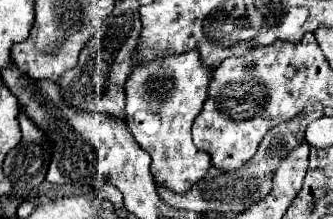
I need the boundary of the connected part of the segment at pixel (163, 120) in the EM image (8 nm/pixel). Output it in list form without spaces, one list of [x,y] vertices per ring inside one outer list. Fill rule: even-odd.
[[[186,51],[184,55],[164,55],[164,59],[142,63],[126,81],[128,129],[138,145],[150,153],[156,183],[166,185],[174,193],[188,191],[210,167],[210,155],[198,151],[190,137],[190,127],[208,99],[210,79],[212,67],[200,63],[200,51]],[[158,91],[164,91],[164,97],[158,97]]]

